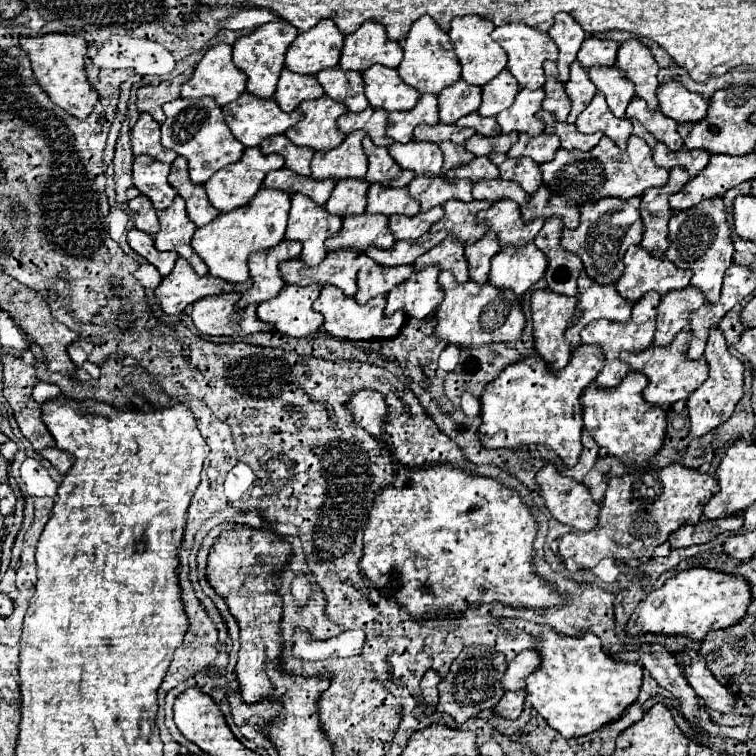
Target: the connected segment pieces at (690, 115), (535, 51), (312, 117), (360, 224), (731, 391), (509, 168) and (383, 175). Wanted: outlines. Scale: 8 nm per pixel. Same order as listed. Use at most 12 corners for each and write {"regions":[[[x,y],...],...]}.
{"regions":[[[679,82],[657,90],[659,108],[675,122],[701,122],[707,100]],[[521,24],[491,32],[521,88],[545,84],[543,62],[557,58],[547,34]],[[321,96],[301,102],[303,120],[285,132],[295,146],[325,152],[345,134],[347,110]],[[363,212],[343,218],[325,250],[369,246],[391,250],[387,218]],[[709,330],[709,378],[687,400],[691,438],[729,420],[743,396],[743,364]],[[489,154],[503,180],[527,194],[541,186],[539,166],[529,158]],[[363,138],[369,158],[365,180],[387,188],[405,188],[413,180],[383,146]]]}

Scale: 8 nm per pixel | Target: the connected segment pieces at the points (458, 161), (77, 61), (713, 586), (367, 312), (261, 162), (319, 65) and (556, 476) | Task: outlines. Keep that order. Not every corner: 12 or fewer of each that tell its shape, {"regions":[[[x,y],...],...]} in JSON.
{"regions":[[[441,144],[445,158],[443,174],[463,164],[469,164],[475,156],[465,146]],[[21,38],[51,102],[85,120],[99,100],[83,68],[87,42]],[[697,566],[633,610],[625,632],[687,636],[737,624],[741,576]],[[323,286],[313,310],[341,340],[389,340],[405,314],[383,318],[385,294],[359,306]],[[247,148],[239,162],[205,182],[221,212],[245,206],[269,170],[283,168],[277,154]],[[321,20],[287,48],[285,68],[315,76],[337,66],[343,38]],[[543,466],[535,480],[555,520],[597,526],[599,504],[583,484]]]}

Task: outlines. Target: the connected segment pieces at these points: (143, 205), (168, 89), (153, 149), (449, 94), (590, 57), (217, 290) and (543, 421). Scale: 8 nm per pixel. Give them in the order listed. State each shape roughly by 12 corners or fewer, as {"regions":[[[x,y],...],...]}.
{"regions":[[[147,196],[129,200],[133,224],[151,236],[159,230],[157,212]],[[185,76],[137,90],[137,110],[165,122],[163,104],[179,98]],[[141,114],[131,128],[131,150],[173,164],[177,154],[161,146],[159,124]],[[457,82],[439,94],[439,122],[481,104],[481,88]],[[587,38],[577,54],[583,68],[613,66],[619,46]],[[183,258],[155,288],[165,314],[181,314],[205,296],[245,294],[251,280],[231,286],[197,276]],[[597,346],[551,374],[539,356],[479,396],[481,446],[547,446],[573,468]]]}

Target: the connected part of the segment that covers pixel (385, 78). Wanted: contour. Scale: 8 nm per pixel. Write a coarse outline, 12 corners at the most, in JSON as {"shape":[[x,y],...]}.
{"shape":[[393,68],[363,72],[371,108],[411,110],[419,94]]}

